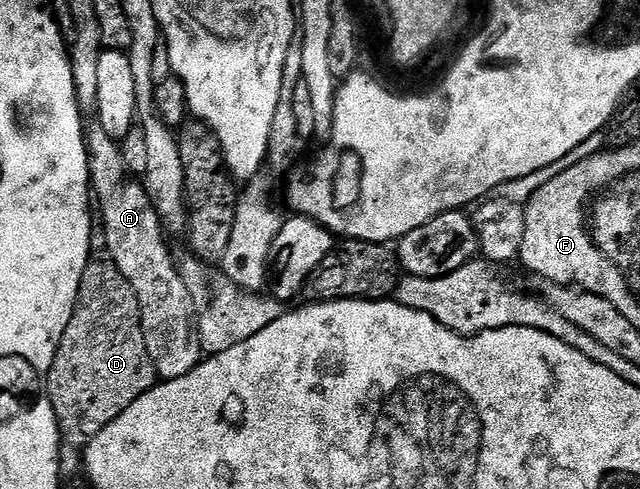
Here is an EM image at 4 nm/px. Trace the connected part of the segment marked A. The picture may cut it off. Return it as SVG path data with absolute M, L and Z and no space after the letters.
M142 183L117 184L113 192L93 192L97 208L103 211L103 236L107 239L109 259L125 274L141 310L145 350L156 373L163 380L176 380L189 374L204 359L198 340L197 315L185 283L174 265L172 249L163 237L161 212Z

